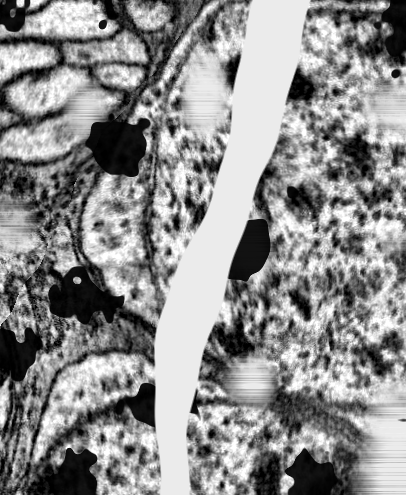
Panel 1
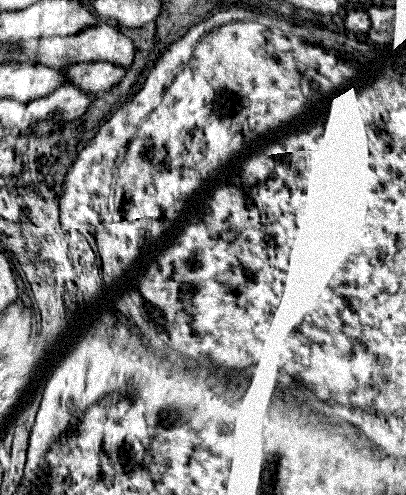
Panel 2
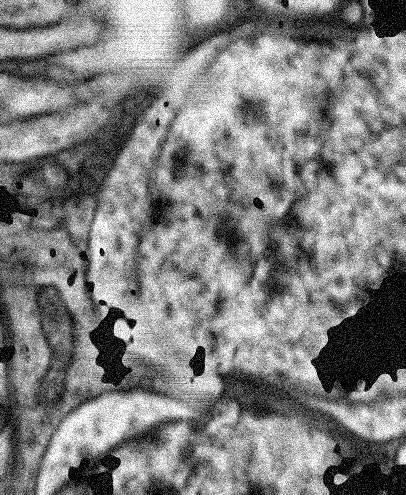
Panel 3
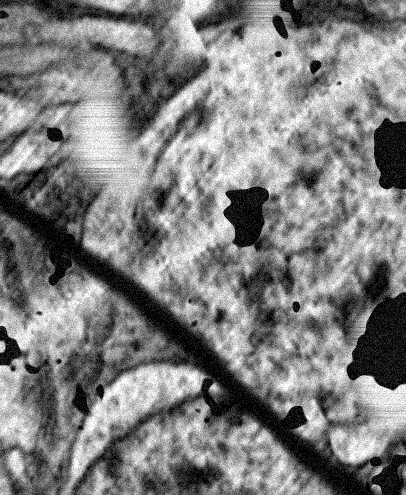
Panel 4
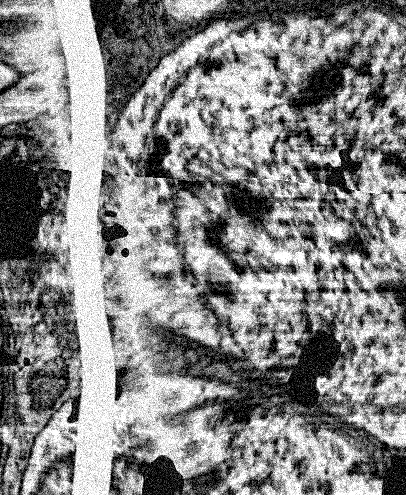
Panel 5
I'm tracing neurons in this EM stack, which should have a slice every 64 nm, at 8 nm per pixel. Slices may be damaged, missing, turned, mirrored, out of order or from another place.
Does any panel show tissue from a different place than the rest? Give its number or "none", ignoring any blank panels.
none

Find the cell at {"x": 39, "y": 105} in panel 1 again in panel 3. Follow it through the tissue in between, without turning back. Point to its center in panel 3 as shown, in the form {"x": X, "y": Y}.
{"x": 10, "y": 97}

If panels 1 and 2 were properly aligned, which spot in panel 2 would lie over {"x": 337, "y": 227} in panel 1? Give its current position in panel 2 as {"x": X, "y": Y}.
{"x": 269, "y": 210}

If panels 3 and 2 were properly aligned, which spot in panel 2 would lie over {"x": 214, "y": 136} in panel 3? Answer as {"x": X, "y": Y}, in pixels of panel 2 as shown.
{"x": 183, "y": 132}

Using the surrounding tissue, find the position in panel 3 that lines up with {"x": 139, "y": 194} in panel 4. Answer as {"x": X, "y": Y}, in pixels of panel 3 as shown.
{"x": 151, "y": 166}

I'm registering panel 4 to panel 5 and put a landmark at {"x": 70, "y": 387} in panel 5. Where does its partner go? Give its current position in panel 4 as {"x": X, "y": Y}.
{"x": 105, "y": 372}

